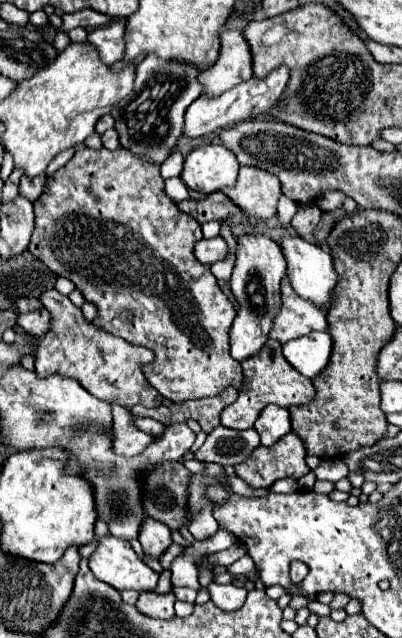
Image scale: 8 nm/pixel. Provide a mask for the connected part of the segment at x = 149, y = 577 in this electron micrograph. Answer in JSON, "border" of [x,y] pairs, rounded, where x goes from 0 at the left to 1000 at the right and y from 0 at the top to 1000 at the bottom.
{"border":[[[266,840],[221,875],[221,890],[251,912],[291,925],[386,925],[396,900],[376,893],[316,846]]]}

